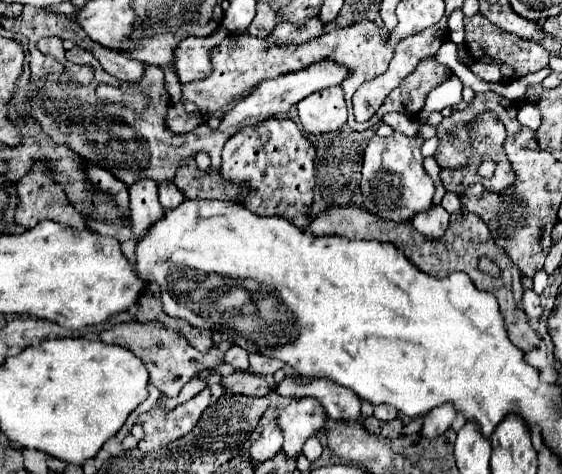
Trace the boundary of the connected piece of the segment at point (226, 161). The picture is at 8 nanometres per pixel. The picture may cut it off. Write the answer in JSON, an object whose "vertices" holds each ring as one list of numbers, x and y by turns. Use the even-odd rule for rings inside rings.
{"vertices":[[266,119,258,125,240,129,222,151,220,173,224,179,246,183,256,193,250,193,246,207,258,215,278,215,292,221,296,227,306,229,308,207,312,205,314,189,314,147,302,135,294,121]]}

